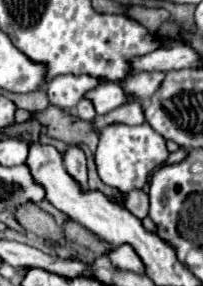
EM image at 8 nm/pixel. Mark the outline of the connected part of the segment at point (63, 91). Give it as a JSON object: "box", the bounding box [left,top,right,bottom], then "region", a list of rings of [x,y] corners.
{"box":[47,74,103,108],"region":[[[63,74],[63,76],[55,76],[49,84],[47,84],[47,94],[49,94],[49,102],[53,106],[59,108],[75,108],[79,104],[79,100],[89,92],[95,90],[99,84],[103,84],[103,78],[95,78],[89,74]]]}

